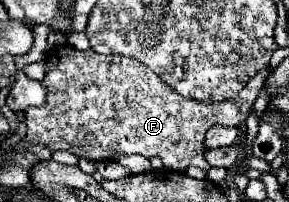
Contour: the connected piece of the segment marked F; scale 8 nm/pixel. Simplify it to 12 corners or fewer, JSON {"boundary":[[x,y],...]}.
{"boundary":[[49,50],[47,100],[17,150],[93,162],[161,156],[209,170],[205,132],[245,122],[235,100],[179,96],[135,58]]}

